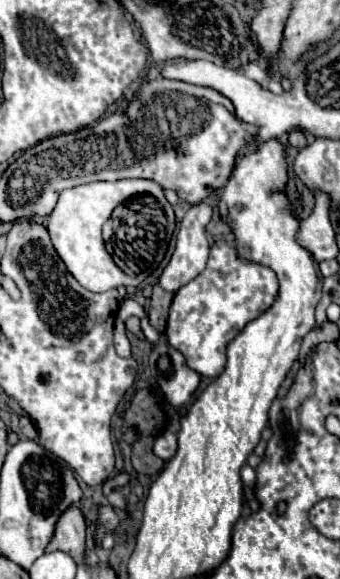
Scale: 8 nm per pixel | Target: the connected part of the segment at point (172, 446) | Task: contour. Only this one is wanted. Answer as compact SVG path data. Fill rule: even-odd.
M165 431L161 433L157 439L155 439L155 447L153 447L155 455L161 457L163 461L169 461L175 451L177 451L177 435L171 433L171 431Z

